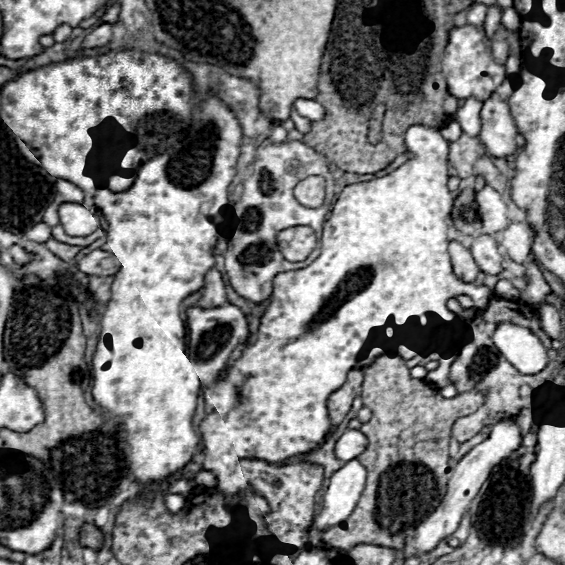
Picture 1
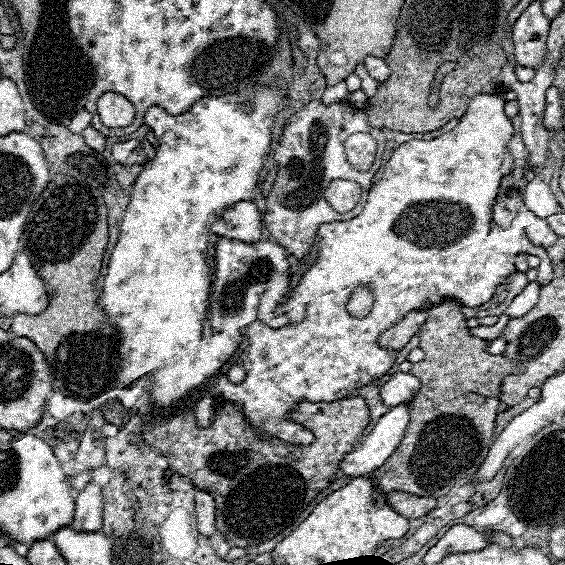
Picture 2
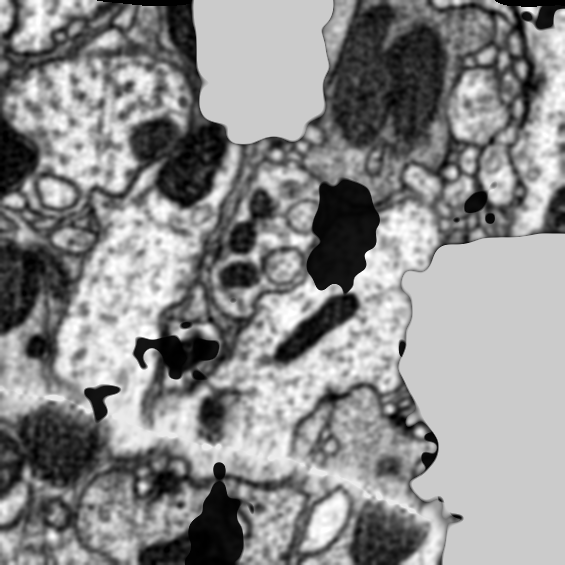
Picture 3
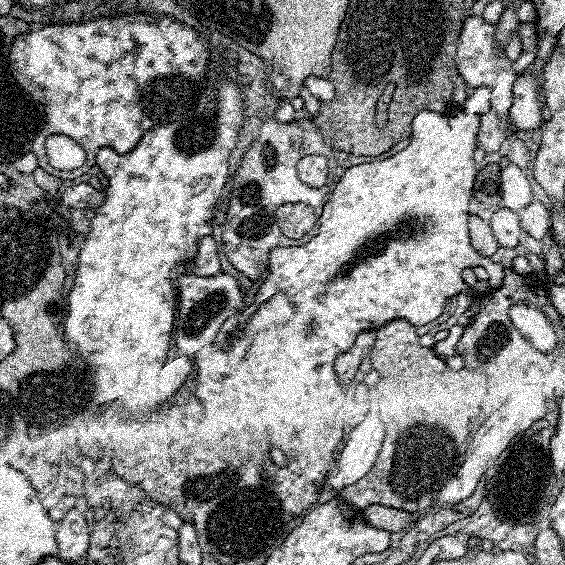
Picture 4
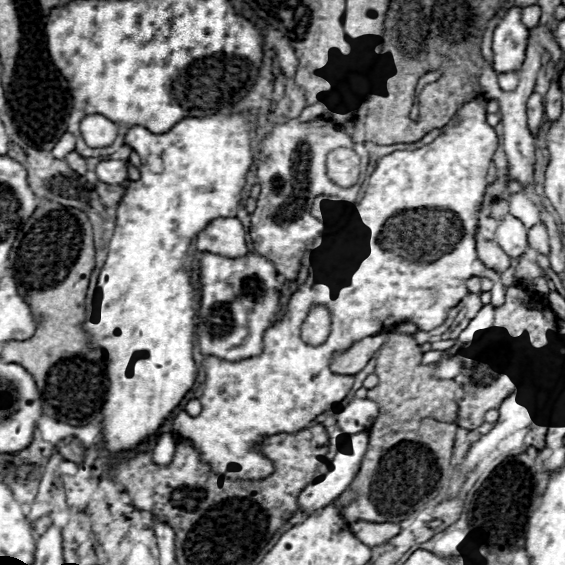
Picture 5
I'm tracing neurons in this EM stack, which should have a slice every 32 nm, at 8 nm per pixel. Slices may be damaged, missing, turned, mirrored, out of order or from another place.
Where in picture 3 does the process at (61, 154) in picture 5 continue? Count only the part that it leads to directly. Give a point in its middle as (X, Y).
(15, 201)

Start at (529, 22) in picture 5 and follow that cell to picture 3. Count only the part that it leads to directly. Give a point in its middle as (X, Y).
(486, 58)

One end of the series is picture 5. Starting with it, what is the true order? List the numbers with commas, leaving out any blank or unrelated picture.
5, 2, 4, 1, 3

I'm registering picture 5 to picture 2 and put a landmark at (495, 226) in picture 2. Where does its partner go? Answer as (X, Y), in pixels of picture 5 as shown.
(482, 235)

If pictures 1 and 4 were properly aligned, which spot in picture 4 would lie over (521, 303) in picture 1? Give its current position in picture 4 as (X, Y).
(537, 280)

